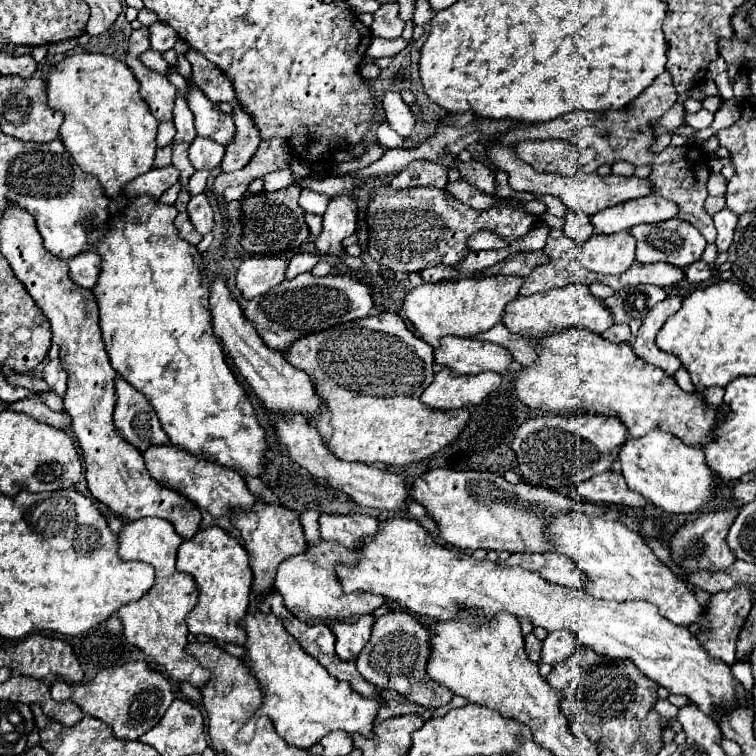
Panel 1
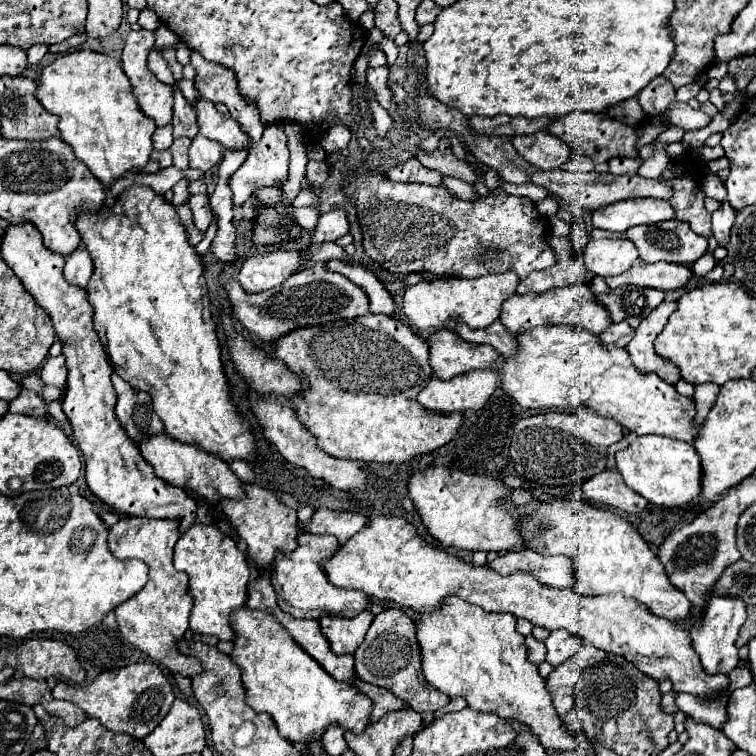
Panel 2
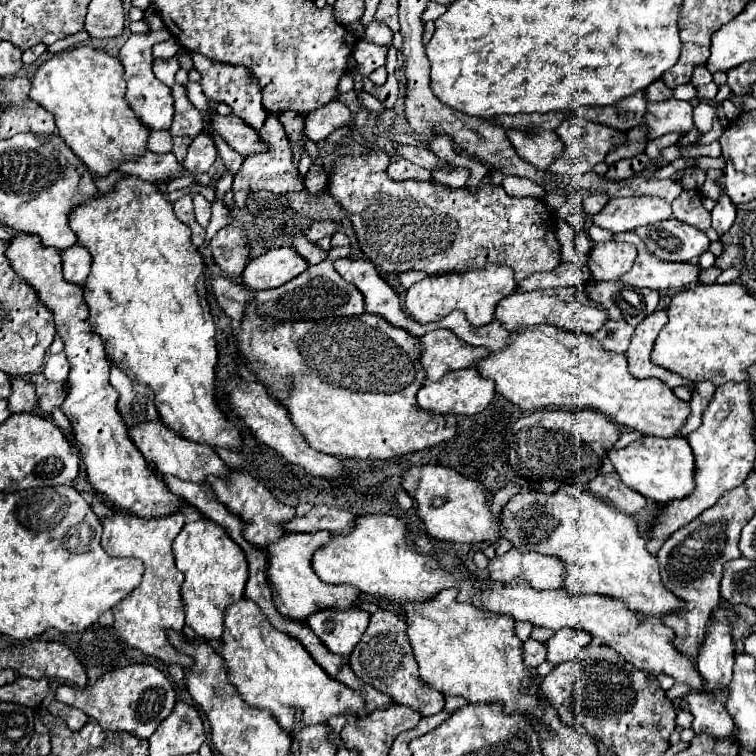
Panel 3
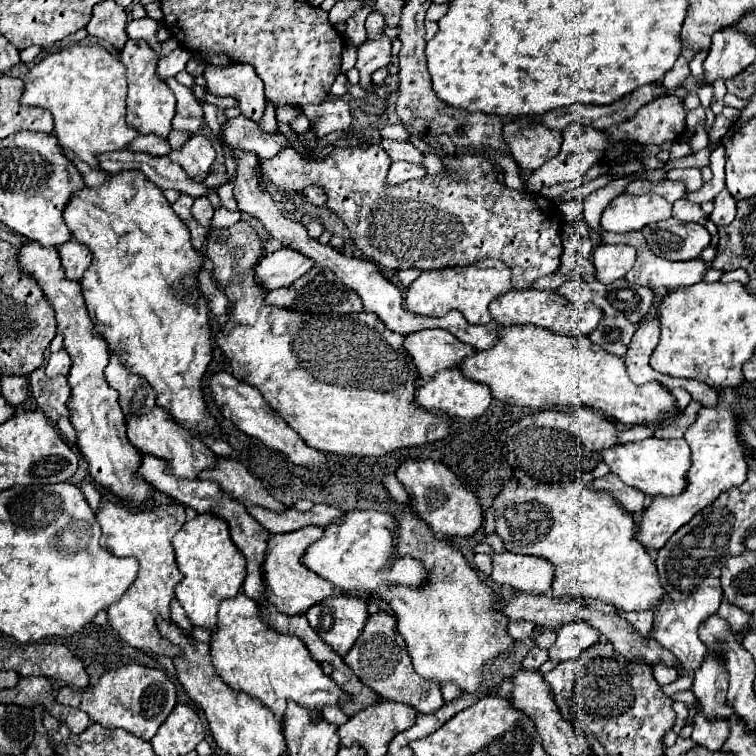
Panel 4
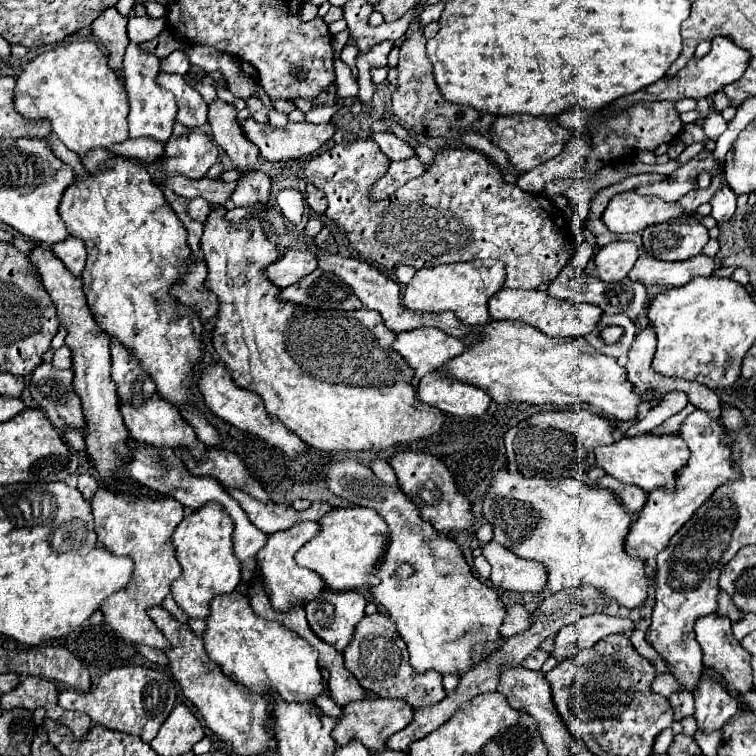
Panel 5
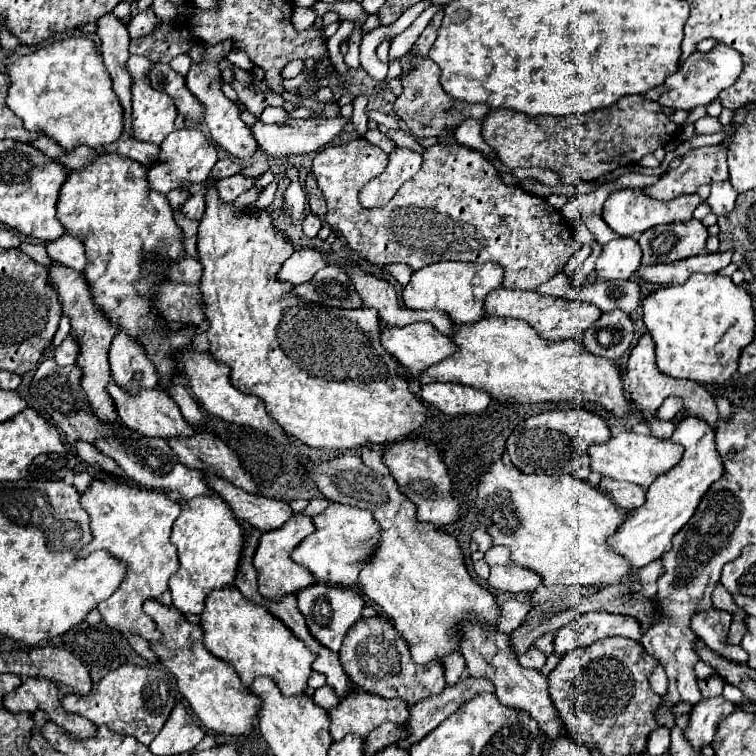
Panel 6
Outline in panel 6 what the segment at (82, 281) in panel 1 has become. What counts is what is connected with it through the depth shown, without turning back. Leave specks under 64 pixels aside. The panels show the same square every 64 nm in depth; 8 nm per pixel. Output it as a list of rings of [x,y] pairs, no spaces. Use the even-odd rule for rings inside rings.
[[[64,234],[62,238],[48,242],[46,244],[48,256],[54,262],[60,262],[76,272],[82,272],[86,266],[86,256],[84,256],[84,244],[80,238],[74,238],[70,234]]]

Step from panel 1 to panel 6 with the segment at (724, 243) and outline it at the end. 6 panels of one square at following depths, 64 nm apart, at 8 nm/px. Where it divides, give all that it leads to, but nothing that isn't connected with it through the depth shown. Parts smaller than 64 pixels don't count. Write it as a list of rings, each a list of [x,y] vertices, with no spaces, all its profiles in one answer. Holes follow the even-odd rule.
[[[724,180],[724,182],[712,184],[712,192],[706,202],[712,206],[712,212],[716,216],[728,216],[734,210],[736,198],[738,198],[738,192],[734,192],[732,184],[728,180]]]

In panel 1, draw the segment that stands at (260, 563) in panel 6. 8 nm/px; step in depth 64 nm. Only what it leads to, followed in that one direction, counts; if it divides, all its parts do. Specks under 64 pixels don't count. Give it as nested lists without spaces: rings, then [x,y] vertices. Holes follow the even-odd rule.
[[[322,540],[320,544],[310,546],[310,552],[306,552],[306,556],[292,556],[278,566],[276,590],[284,596],[286,608],[306,624],[356,622],[358,616],[372,614],[376,608],[380,608],[386,602],[384,596],[376,596],[370,592],[346,594],[342,590],[340,578],[336,574],[336,566],[338,564],[354,566],[358,564],[358,560],[360,560],[358,552],[342,548],[340,544],[328,544],[326,540]]]

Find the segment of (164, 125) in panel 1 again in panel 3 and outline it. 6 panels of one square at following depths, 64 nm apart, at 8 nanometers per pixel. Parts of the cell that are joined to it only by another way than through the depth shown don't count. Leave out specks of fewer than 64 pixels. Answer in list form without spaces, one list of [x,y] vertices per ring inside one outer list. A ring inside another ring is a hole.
[[[152,130],[148,140],[148,150],[156,154],[164,154],[172,150],[172,134],[170,130]]]

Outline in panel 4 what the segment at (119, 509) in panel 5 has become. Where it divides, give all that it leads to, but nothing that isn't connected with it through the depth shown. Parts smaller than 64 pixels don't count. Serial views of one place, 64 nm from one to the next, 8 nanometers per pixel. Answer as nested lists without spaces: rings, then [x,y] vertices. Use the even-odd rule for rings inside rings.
[[[104,500],[96,512],[96,520],[102,526],[100,544],[114,556],[134,556],[140,562],[140,572],[136,582],[128,588],[126,596],[108,608],[110,626],[134,648],[152,652],[158,656],[180,658],[182,650],[162,638],[156,618],[162,616],[166,622],[172,622],[170,602],[174,600],[174,588],[184,578],[174,560],[172,538],[178,528],[184,526],[184,506],[168,504],[158,508],[130,508],[120,504],[120,500]]]

